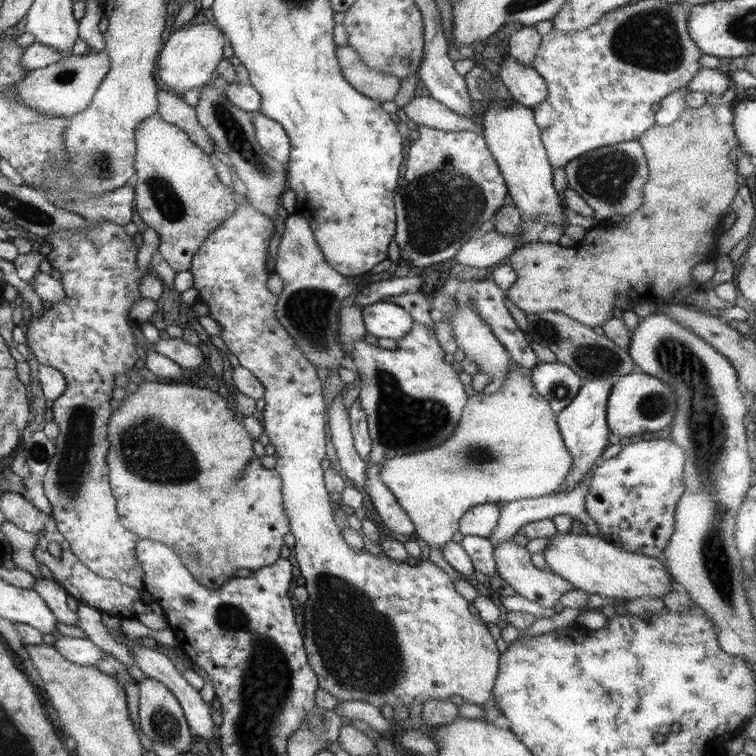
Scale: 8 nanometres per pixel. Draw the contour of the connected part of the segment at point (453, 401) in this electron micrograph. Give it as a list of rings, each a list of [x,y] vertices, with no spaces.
[[[411,320],[407,334],[396,340],[393,350],[357,339],[351,358],[361,379],[358,404],[367,414],[371,450],[369,464],[429,449],[444,442],[455,431],[468,397],[458,379],[455,364],[444,361],[445,352],[434,334],[434,326]]]

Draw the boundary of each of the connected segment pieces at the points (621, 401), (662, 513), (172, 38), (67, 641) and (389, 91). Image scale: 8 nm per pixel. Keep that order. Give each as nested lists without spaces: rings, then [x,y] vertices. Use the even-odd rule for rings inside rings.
[[[631,373],[612,384],[606,405],[606,424],[609,434],[635,436],[641,432],[655,432],[672,422],[676,397],[661,380],[645,373]]]
[[[641,440],[635,444],[622,444],[613,457],[603,460],[592,470],[589,491],[585,496],[585,511],[601,532],[601,539],[615,547],[632,553],[661,558],[663,549],[675,529],[676,503],[683,495],[683,462],[685,455],[679,445],[669,440]]]
[[[195,24],[166,34],[157,57],[157,78],[177,95],[209,84],[211,73],[222,59],[224,40],[224,34],[211,24]]]
[[[58,636],[53,647],[68,661],[75,664],[86,664],[95,667],[95,664],[104,657],[105,652],[93,645],[89,639]]]
[[[349,45],[336,46],[335,57],[343,73],[343,79],[355,91],[378,103],[393,100],[393,96],[399,90],[400,80],[397,77],[367,68]]]

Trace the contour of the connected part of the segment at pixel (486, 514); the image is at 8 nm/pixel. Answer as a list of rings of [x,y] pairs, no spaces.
[[[495,503],[473,506],[461,515],[458,524],[459,534],[488,538],[499,516],[500,510]]]

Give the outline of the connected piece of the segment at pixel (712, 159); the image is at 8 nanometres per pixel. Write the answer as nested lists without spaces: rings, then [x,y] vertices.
[[[703,104],[697,109],[687,107],[669,126],[659,126],[655,124],[650,126],[636,141],[641,145],[648,169],[647,181],[645,181],[645,184],[641,187],[641,194],[643,194],[641,198],[643,198],[643,201],[641,201],[639,208],[622,217],[619,223],[605,220],[603,226],[606,232],[603,231],[601,236],[599,236],[599,234],[594,234],[593,230],[589,229],[589,232],[586,232],[584,236],[579,238],[579,241],[575,242],[571,247],[562,247],[558,243],[535,242],[520,245],[515,248],[510,255],[509,264],[514,270],[516,278],[513,284],[507,289],[506,299],[509,299],[514,306],[523,310],[525,314],[547,311],[561,313],[580,322],[583,326],[593,328],[594,326],[601,326],[605,320],[609,320],[613,312],[613,302],[615,298],[619,296],[628,297],[634,302],[640,301],[654,304],[659,302],[679,305],[681,302],[685,303],[688,301],[686,299],[699,288],[699,283],[691,278],[691,268],[699,263],[713,261],[717,255],[717,245],[715,241],[713,241],[713,237],[719,230],[722,218],[728,212],[729,204],[731,204],[740,186],[737,184],[737,169],[735,168],[735,164],[731,162],[731,158],[729,158],[729,151],[736,147],[734,130],[731,126],[727,126],[727,124],[719,124],[717,118],[715,118],[715,114],[713,114],[712,106]]]

